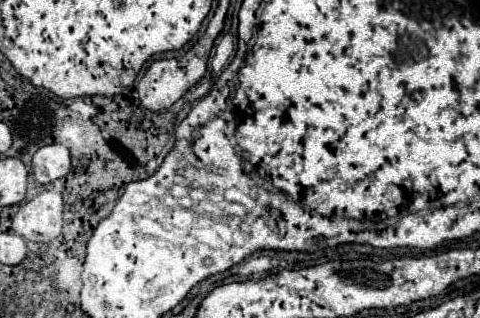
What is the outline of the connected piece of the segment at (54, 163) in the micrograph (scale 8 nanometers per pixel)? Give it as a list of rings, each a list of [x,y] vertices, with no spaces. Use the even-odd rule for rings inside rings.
[[[59,143],[45,145],[33,155],[31,167],[33,167],[33,177],[37,183],[41,185],[53,183],[55,179],[61,179],[71,171],[69,149]]]

